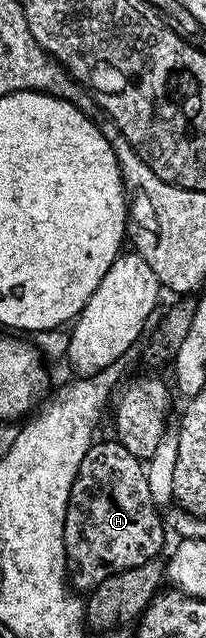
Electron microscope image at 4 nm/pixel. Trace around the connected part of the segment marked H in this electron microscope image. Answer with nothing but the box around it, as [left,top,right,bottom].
[67,439,165,594]

